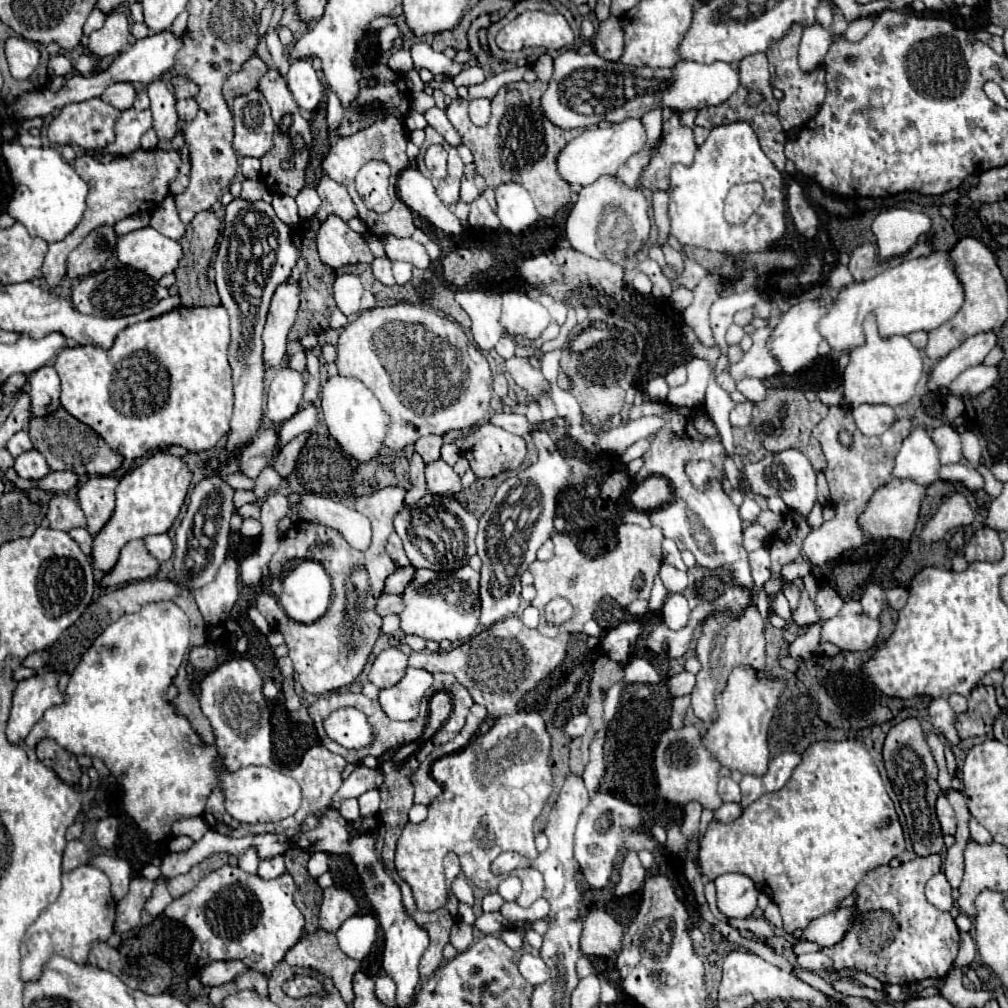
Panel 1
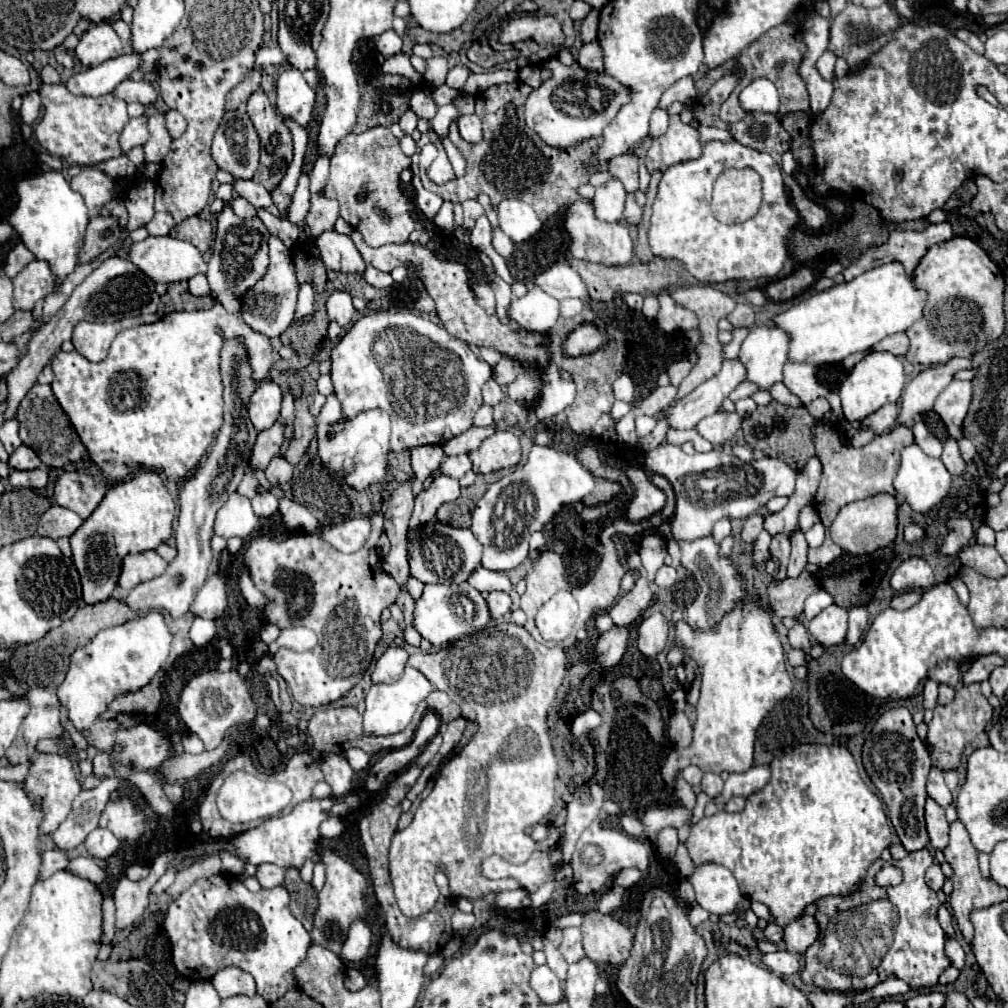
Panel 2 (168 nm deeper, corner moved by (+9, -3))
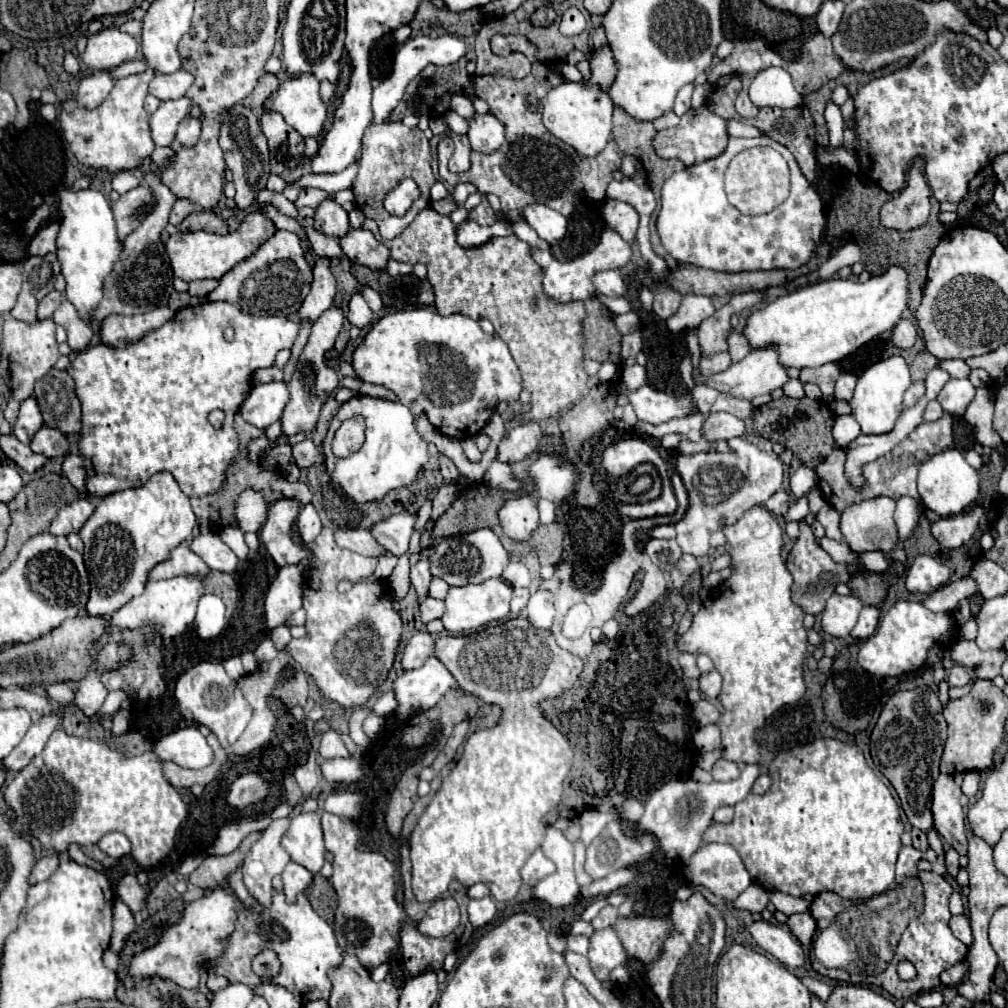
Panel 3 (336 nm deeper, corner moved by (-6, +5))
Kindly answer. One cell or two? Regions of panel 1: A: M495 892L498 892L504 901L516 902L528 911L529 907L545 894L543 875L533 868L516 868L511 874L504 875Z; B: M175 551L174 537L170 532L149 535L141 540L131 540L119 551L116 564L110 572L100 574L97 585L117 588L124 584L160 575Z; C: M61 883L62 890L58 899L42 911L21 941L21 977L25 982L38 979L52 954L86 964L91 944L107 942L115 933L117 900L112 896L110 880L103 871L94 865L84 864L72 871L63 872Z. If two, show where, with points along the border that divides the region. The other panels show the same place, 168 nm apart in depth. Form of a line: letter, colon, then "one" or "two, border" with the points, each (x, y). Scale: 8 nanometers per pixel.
A: two, border (512, 874), (521, 882), (521, 891), (515, 901)
B: two, border (141, 540), (145, 550), (163, 567)
C: one

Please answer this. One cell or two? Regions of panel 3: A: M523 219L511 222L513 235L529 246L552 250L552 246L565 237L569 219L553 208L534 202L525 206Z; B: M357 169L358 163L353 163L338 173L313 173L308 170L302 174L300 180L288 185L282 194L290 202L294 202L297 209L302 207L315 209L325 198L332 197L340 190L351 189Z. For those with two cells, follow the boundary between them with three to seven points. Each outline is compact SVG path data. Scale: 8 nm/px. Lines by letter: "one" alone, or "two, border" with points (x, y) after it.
A: two, border (523, 218), (535, 233), (551, 246)
B: two, border (332, 195), (324, 189), (306, 187), (293, 201)

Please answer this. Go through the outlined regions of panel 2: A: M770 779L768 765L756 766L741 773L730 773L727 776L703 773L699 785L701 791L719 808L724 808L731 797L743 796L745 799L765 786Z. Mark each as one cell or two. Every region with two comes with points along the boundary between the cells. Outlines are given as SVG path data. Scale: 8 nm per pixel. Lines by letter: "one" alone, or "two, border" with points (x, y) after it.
A: two, border (724, 778), (722, 789), (711, 800)

